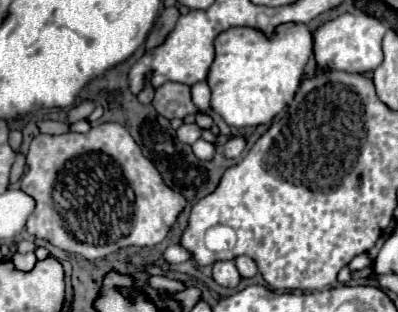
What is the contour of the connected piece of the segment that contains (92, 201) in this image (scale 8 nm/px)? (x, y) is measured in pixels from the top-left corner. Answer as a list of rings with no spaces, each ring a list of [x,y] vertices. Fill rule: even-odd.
[[[102,123],[88,133],[38,135],[32,139],[26,157],[28,171],[20,183],[24,185],[24,193],[36,199],[36,209],[28,219],[26,231],[66,253],[100,259],[130,245],[154,247],[166,237],[186,205],[182,195],[176,195],[176,191],[164,185],[156,167],[142,155],[132,135],[120,123]]]

